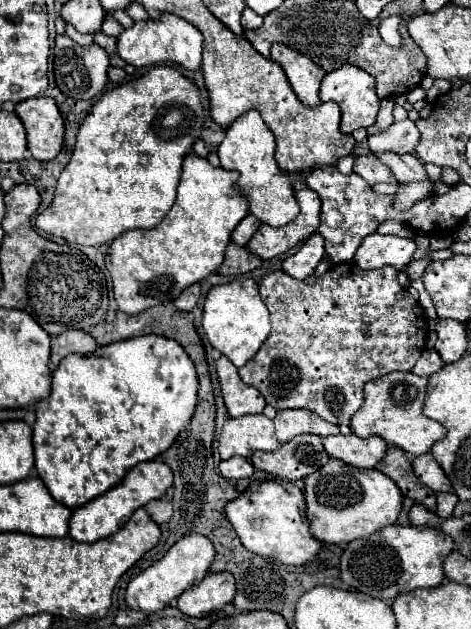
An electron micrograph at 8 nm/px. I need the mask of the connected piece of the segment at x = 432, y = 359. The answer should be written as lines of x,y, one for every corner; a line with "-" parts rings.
424,349
422,357
418,359
418,363
414,365
412,371
414,371
416,375
432,375
432,373
436,373
442,365
444,365
444,361
440,359
440,355
438,355
436,349

